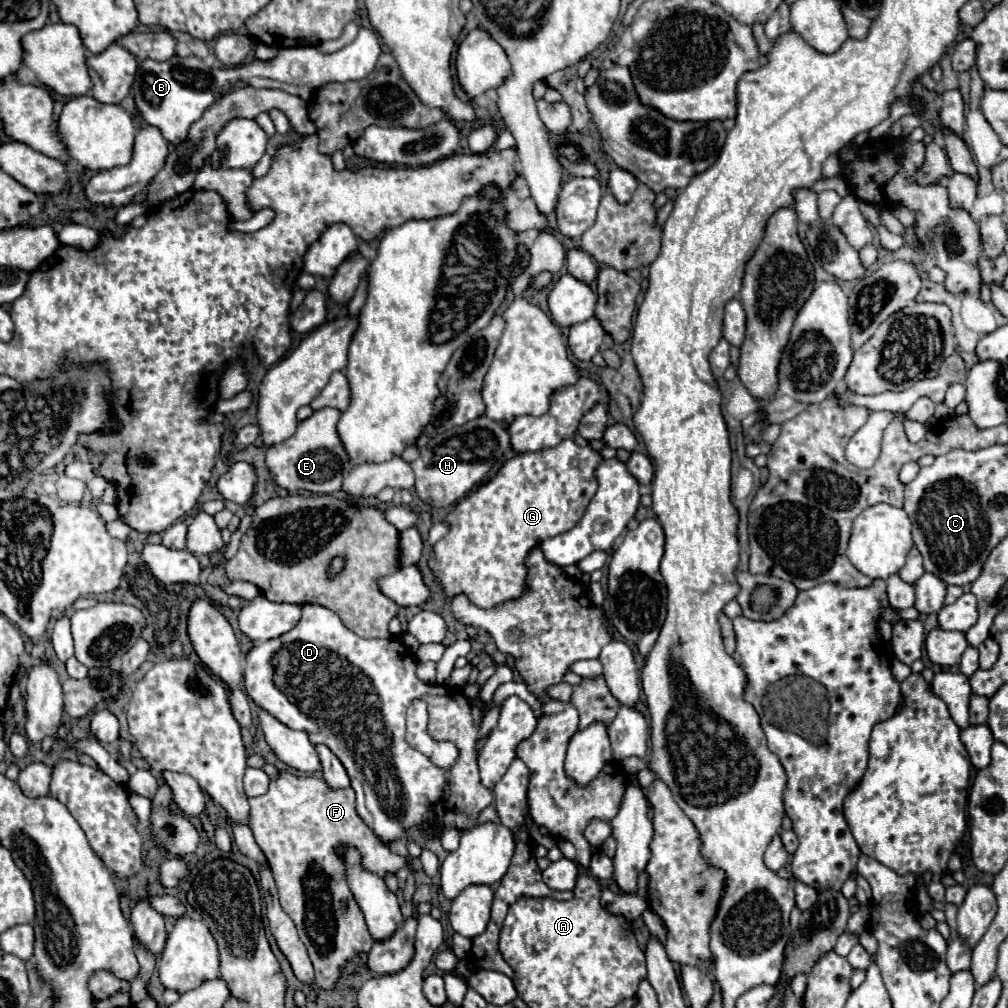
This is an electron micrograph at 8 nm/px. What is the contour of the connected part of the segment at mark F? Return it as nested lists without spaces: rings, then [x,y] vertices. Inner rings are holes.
[[[280,771],[280,777],[270,781],[268,793],[248,801],[250,829],[268,859],[278,887],[280,905],[290,915],[302,943],[308,947],[316,971],[316,985],[330,989],[340,977],[340,967],[354,955],[368,953],[374,943],[364,915],[346,885],[344,863],[334,853],[334,845],[354,845],[362,855],[364,868],[381,878],[396,874],[406,865],[406,859],[392,853],[386,843],[372,835],[372,829],[356,813],[352,787],[332,789],[324,779],[298,777]]]

